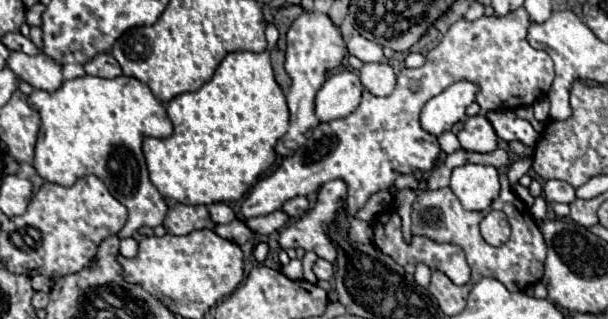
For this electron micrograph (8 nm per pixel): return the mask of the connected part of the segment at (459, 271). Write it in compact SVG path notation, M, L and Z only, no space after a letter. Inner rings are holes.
M389 208L387 212L383 212L375 220L375 224L373 224L373 244L381 252L391 256L401 266L403 264L427 264L431 270L445 272L449 276L449 280L453 280L453 284L467 284L469 282L471 268L469 268L461 248L457 248L457 244L437 244L435 240L429 240L425 236L411 236L411 242L405 242L403 232L401 232L401 216L397 214L395 208Z

